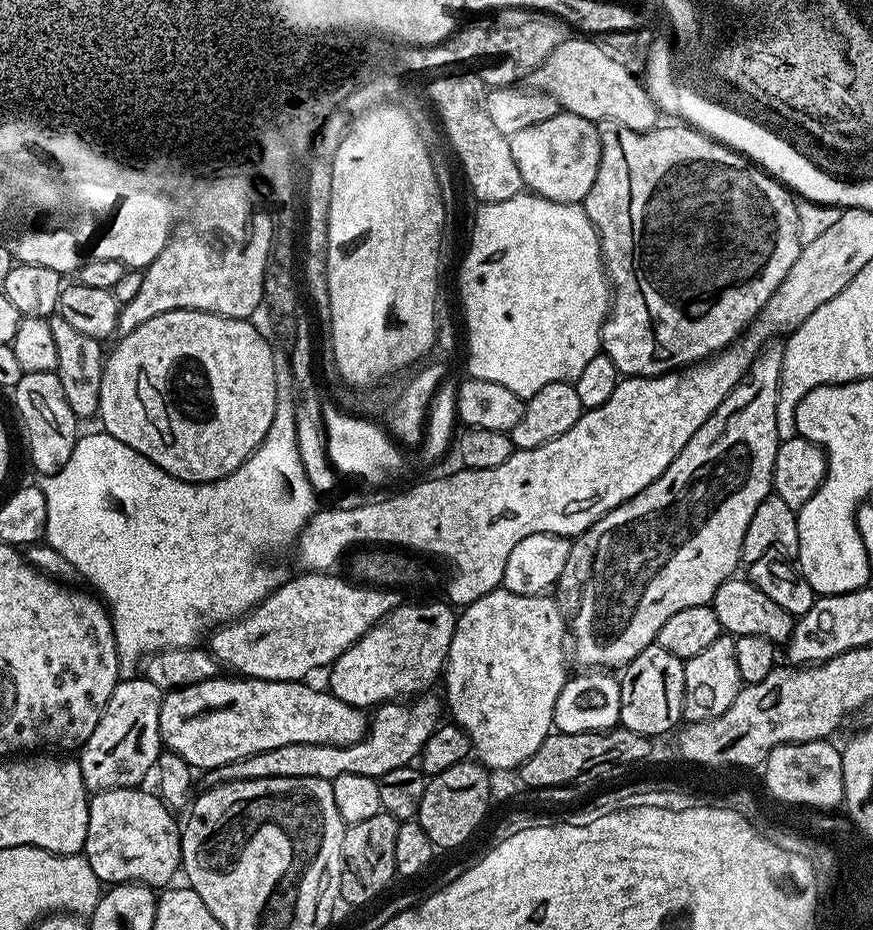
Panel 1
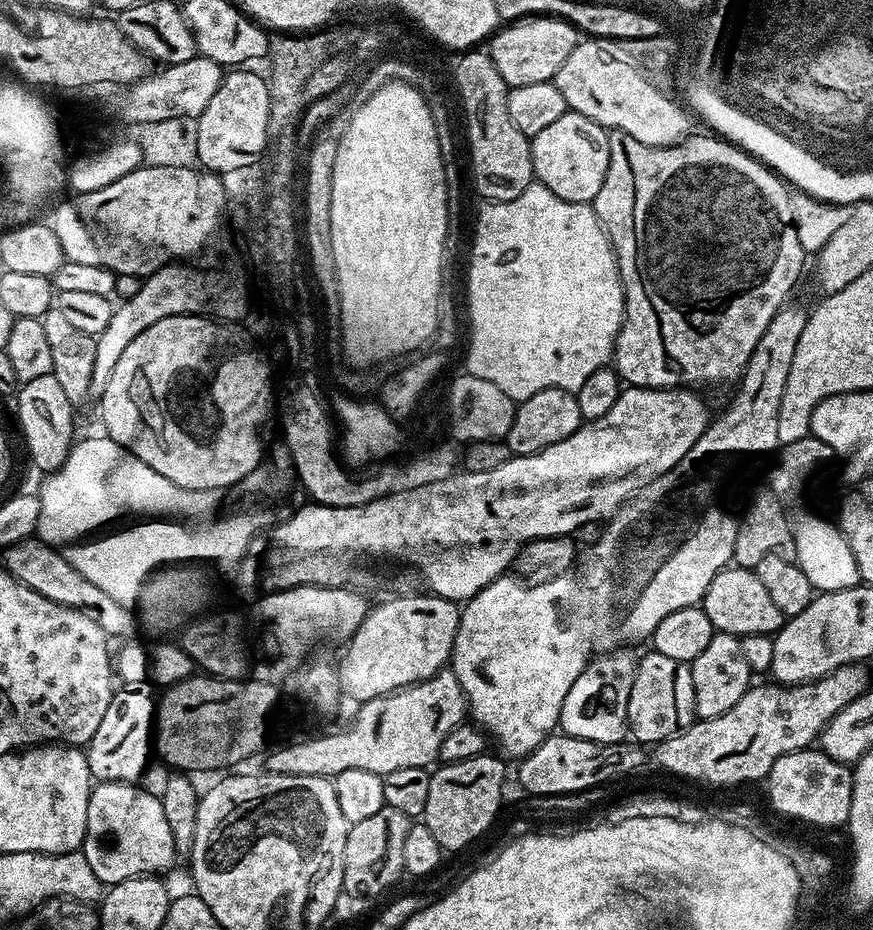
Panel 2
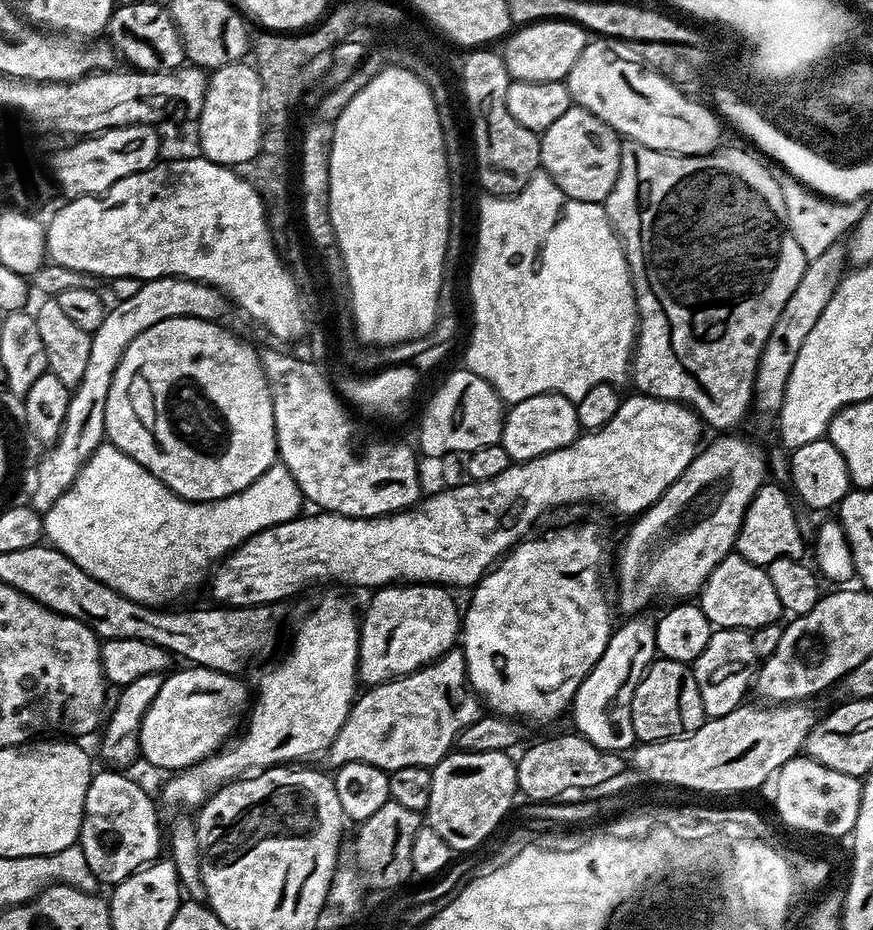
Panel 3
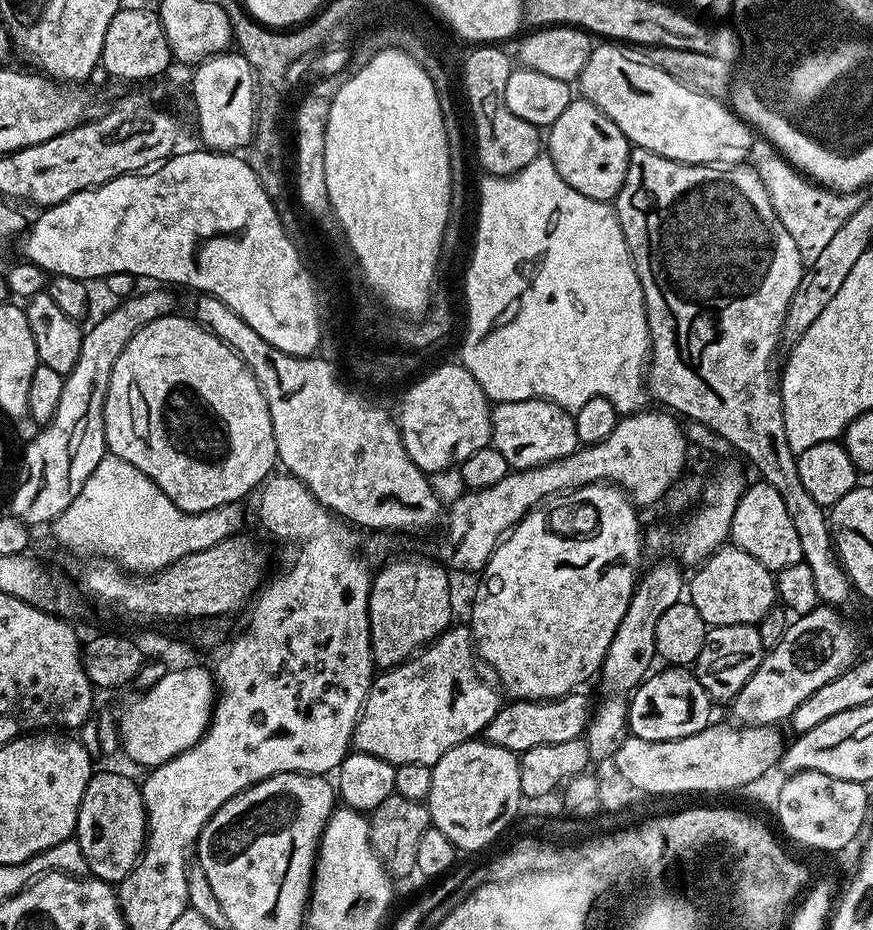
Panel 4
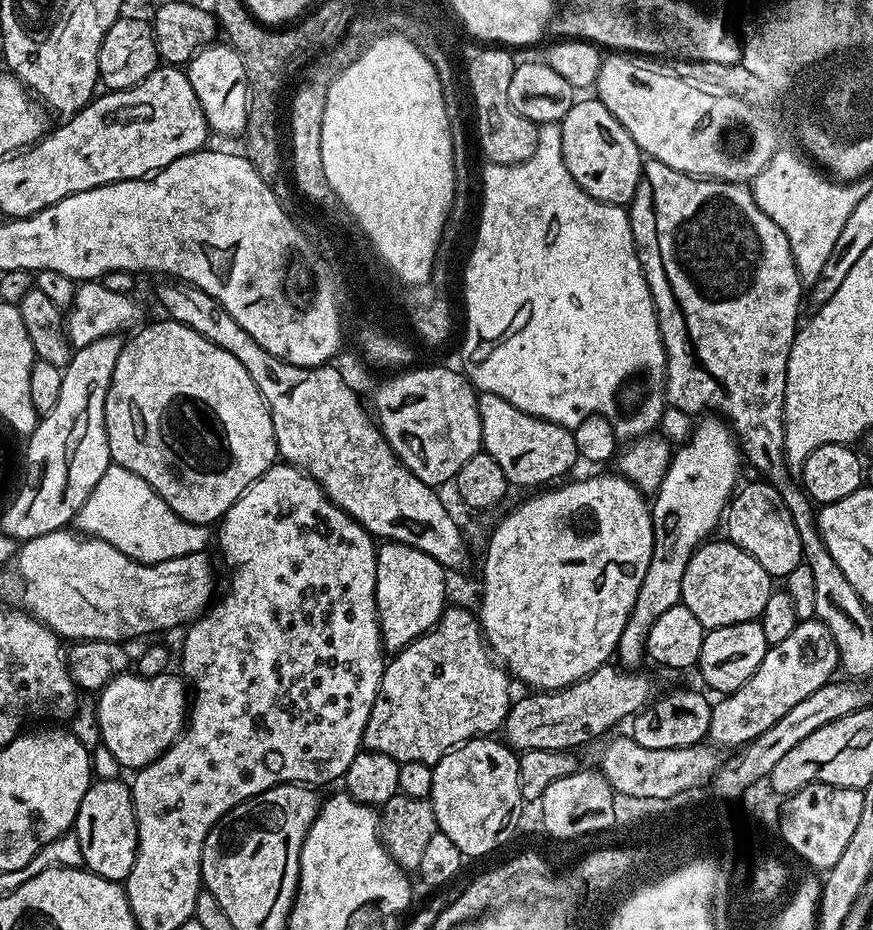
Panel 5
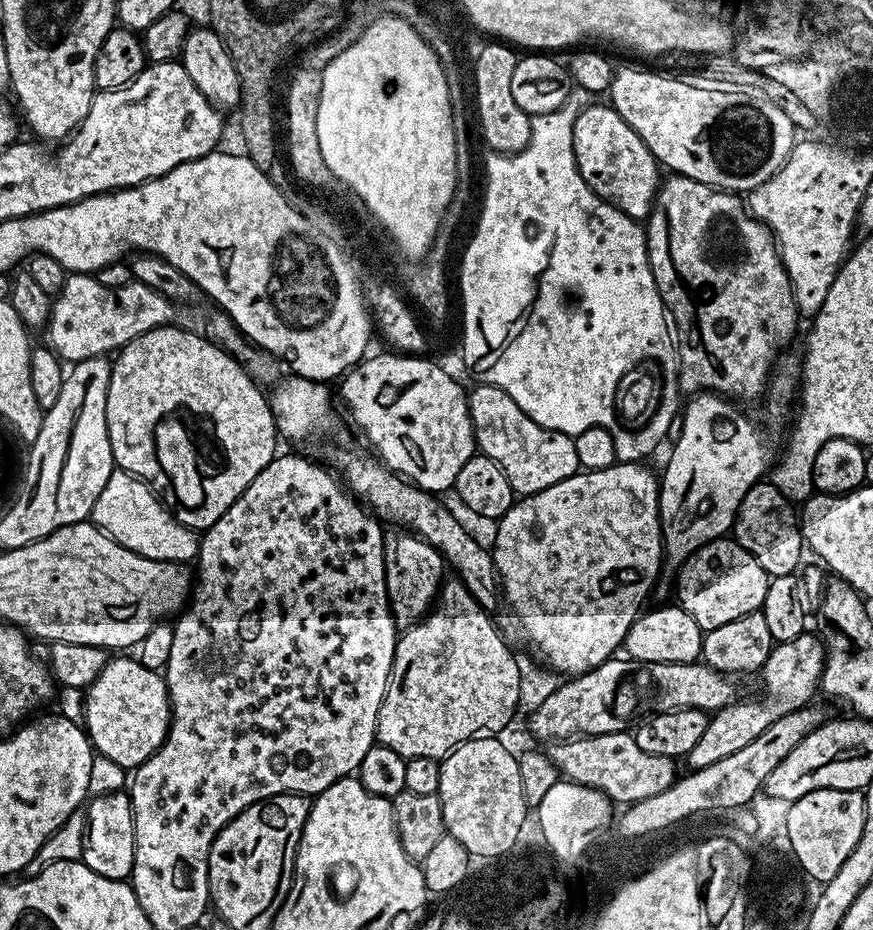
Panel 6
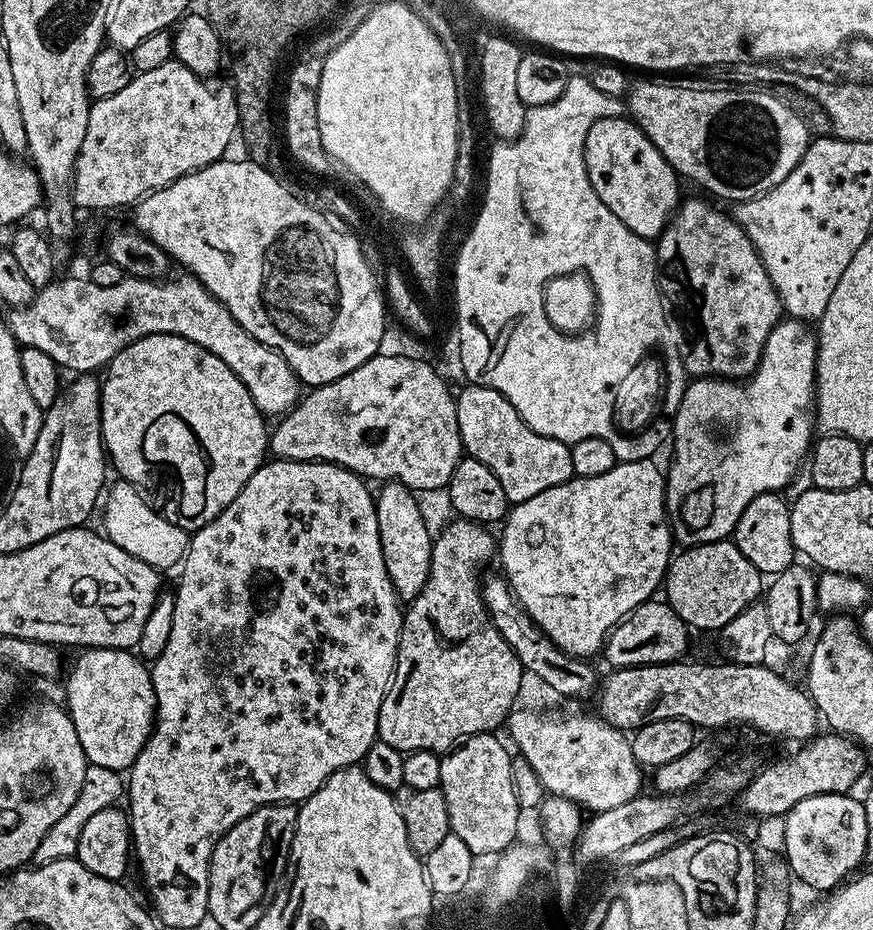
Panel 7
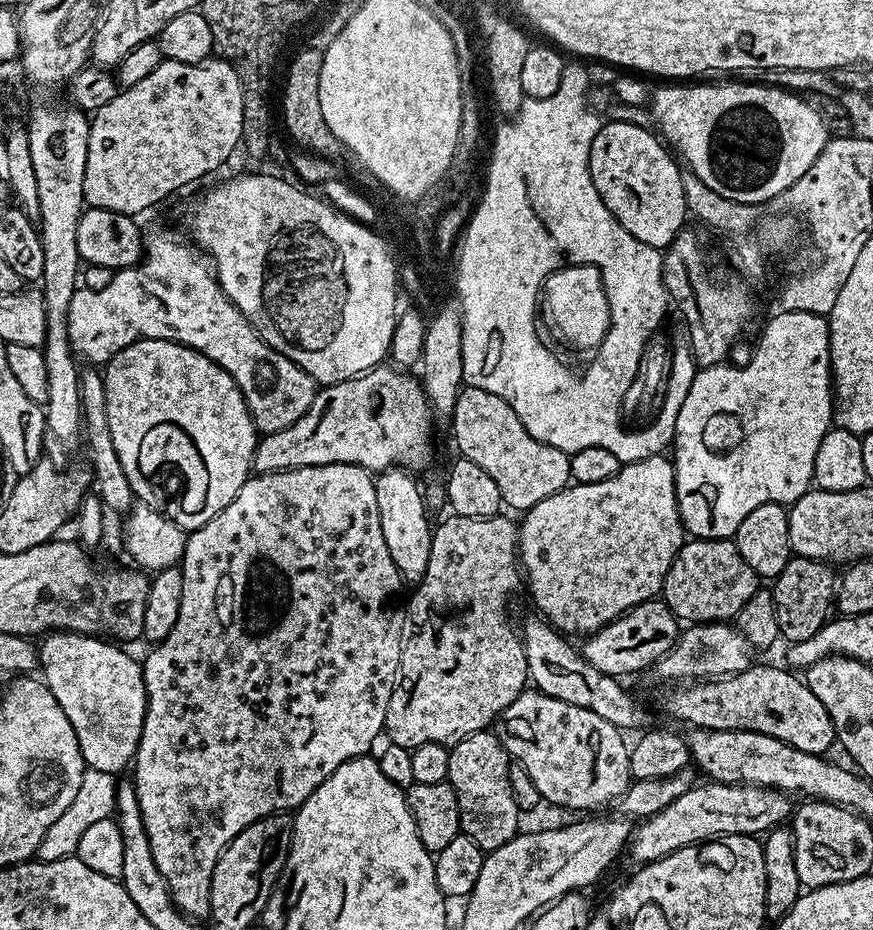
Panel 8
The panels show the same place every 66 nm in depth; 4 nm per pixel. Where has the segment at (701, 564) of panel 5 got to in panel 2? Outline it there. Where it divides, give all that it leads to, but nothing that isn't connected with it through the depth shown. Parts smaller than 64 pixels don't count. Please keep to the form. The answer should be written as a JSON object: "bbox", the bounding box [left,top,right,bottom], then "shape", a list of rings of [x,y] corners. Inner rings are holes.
{"bbox":[702,566,786,638],"shape":[[[729,566],[718,573],[706,590],[702,607],[716,632],[741,638],[750,634],[772,636],[779,632],[786,619],[784,612],[778,610],[774,598],[770,598],[769,591],[755,570],[739,566]]]}

